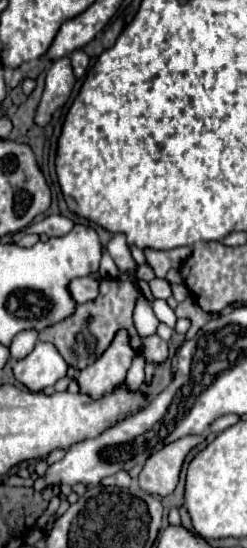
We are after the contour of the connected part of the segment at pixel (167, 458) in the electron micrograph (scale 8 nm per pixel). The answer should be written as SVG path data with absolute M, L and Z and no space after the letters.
M186 435L154 453L138 477L140 487L152 495L170 495L178 485L186 455L202 441L206 441L204 435Z

